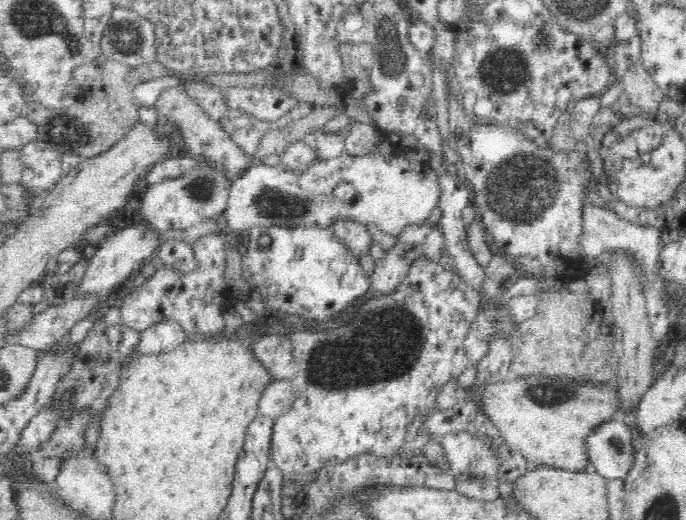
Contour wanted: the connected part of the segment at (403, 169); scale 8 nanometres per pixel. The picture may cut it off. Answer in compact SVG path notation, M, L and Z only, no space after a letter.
M397 150L391 154L380 153L377 151L376 153L362 157L352 157L344 154L338 159L331 157L328 158L328 160L320 161L319 158L314 158L312 161L312 164L310 164L310 166L304 170L304 174L302 174L302 176L304 176L302 196L304 196L304 198L308 196L308 200L306 200L306 202L308 202L308 206L310 206L308 214L304 214L304 218L306 218L306 216L310 216L310 214L318 214L318 216L316 216L316 218L318 218L318 220L316 220L316 226L322 230L330 230L330 228L333 229L338 222L355 222L356 224L364 227L373 226L377 228L379 232L389 234L389 236L392 236L395 239L400 236L406 228L412 227L412 224L421 224L422 220L424 220L424 223L427 223L433 214L438 214L436 211L436 204L439 204L440 193L438 183L434 182L434 178L436 178L434 171L432 171L425 163L422 164L420 162L410 161L406 158L402 151Z

